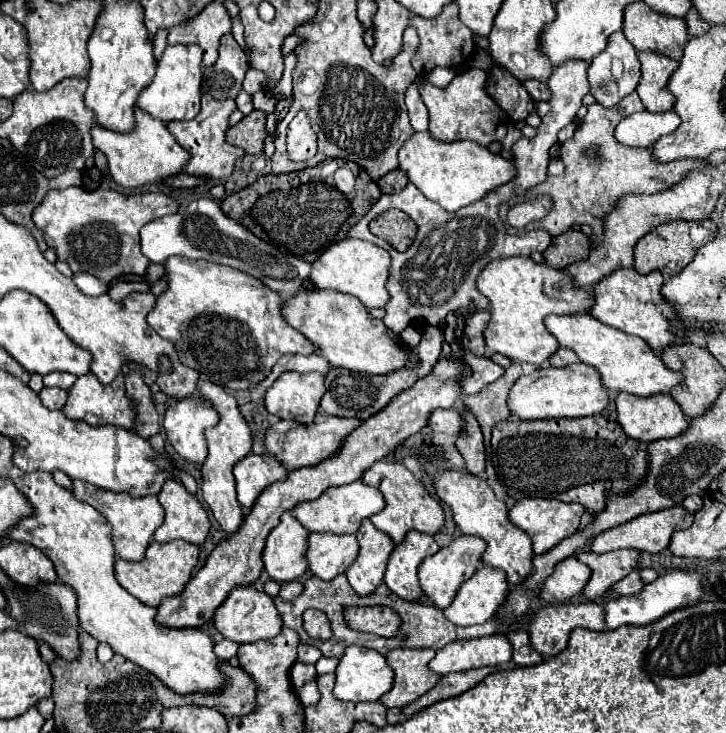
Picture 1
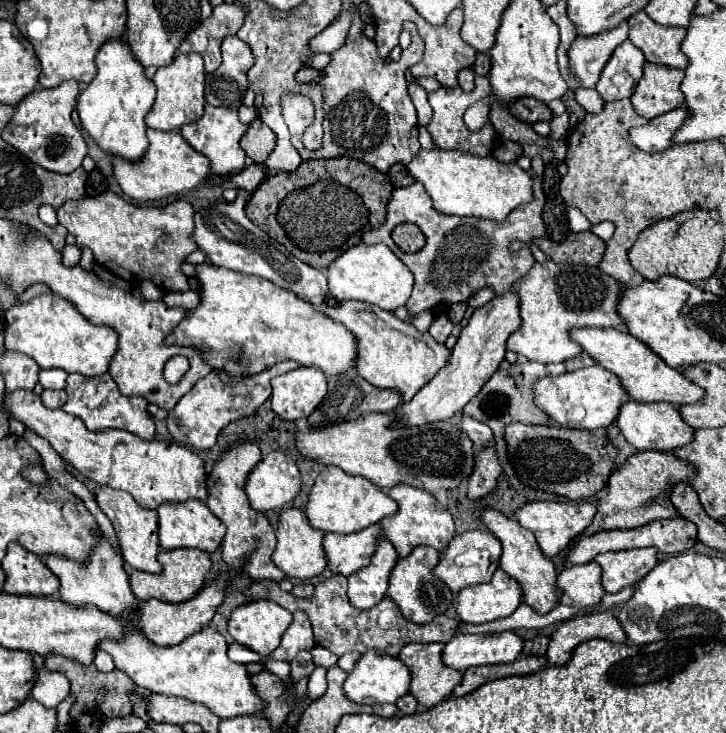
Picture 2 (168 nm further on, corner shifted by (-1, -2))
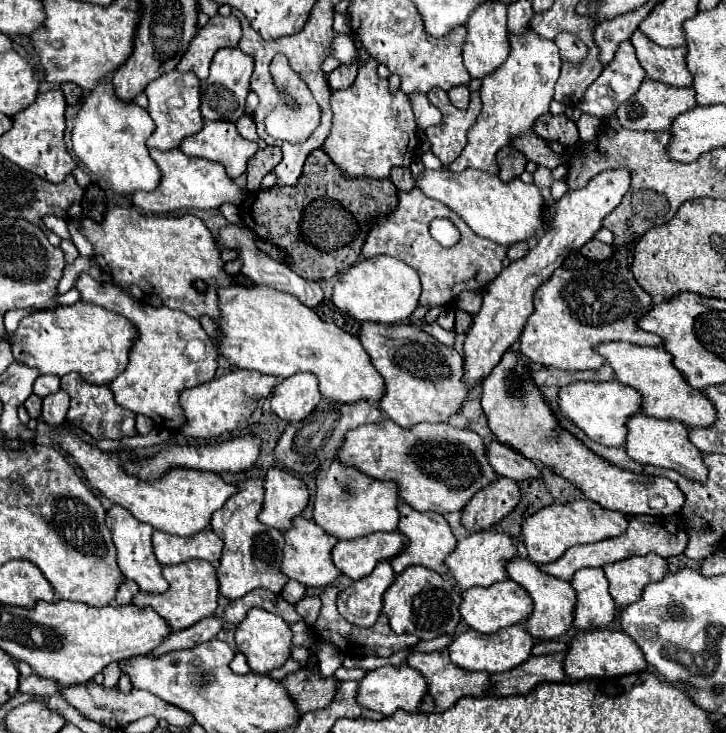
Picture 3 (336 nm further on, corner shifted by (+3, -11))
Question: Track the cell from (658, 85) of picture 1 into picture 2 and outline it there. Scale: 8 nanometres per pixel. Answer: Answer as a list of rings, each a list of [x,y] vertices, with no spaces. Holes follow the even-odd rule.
[[[645,63],[643,77],[635,87],[631,103],[639,115],[653,119],[677,107],[683,107],[683,93],[679,89],[685,73],[665,65]]]

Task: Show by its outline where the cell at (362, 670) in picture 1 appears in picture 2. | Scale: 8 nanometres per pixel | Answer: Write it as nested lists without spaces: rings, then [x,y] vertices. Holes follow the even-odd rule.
[[[367,651],[361,655],[361,659],[355,663],[355,669],[347,675],[343,683],[345,695],[363,705],[375,705],[375,703],[395,703],[401,695],[409,693],[409,669],[391,655],[383,655],[379,651]]]

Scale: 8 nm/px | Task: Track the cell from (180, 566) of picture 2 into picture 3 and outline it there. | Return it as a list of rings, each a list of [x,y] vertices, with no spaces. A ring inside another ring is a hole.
[[[189,560],[179,566],[167,566],[163,568],[163,576],[169,582],[169,590],[163,594],[147,594],[139,592],[135,596],[135,604],[139,608],[153,608],[159,616],[163,616],[169,624],[171,630],[185,630],[203,618],[209,618],[217,610],[217,594],[219,594],[219,584],[217,584],[217,570],[213,564],[203,562],[203,560]]]

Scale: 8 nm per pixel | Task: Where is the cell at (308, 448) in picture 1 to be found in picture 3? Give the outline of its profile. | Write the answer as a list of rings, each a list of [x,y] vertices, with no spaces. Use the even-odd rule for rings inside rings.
[[[393,420],[365,424],[347,432],[347,440],[337,458],[345,466],[357,466],[373,478],[395,480],[401,500],[419,512],[461,512],[481,488],[497,480],[487,460],[483,438],[451,424],[417,424],[411,430],[399,428]]]

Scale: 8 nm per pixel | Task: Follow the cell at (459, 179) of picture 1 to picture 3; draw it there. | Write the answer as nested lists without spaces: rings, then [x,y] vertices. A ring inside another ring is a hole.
[[[427,170],[419,180],[417,186],[429,196],[443,204],[447,204],[451,210],[455,210],[467,226],[473,228],[475,234],[489,238],[497,244],[517,244],[517,242],[529,242],[545,228],[543,216],[545,216],[545,200],[535,184],[525,184],[519,178],[511,182],[501,182],[499,176],[487,174],[483,170],[465,170],[461,174],[453,174],[443,170]]]

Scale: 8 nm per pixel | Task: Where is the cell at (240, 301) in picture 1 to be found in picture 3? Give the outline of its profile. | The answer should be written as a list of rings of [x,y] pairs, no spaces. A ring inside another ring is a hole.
[[[229,286],[219,290],[221,318],[217,320],[223,338],[217,350],[231,364],[245,370],[257,370],[277,378],[289,378],[297,372],[311,372],[319,380],[319,390],[327,400],[355,404],[367,400],[379,404],[385,394],[385,382],[373,368],[361,340],[335,324],[323,322],[315,310],[301,304],[295,296],[267,286]]]

